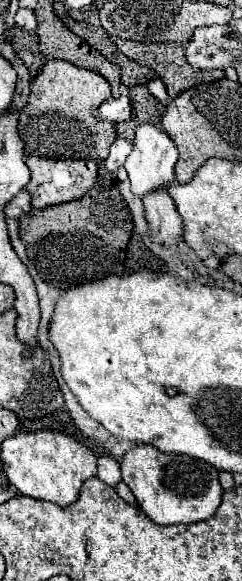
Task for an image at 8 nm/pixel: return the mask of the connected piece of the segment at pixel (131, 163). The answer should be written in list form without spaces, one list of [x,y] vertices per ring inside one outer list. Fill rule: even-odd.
[[[141,124],[137,126],[135,132],[135,150],[131,152],[131,156],[125,162],[125,170],[129,172],[129,180],[131,180],[131,188],[137,196],[145,196],[151,190],[169,186],[175,178],[175,162],[179,158],[177,146],[173,146],[173,140],[169,134],[165,134],[165,130],[159,124]]]

